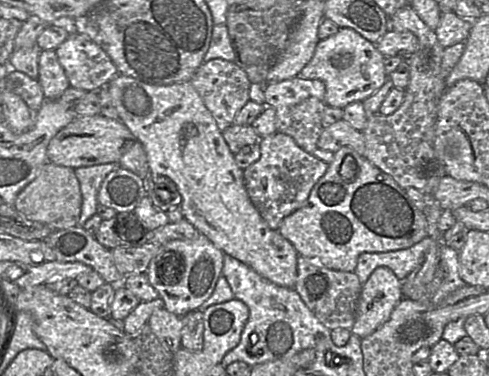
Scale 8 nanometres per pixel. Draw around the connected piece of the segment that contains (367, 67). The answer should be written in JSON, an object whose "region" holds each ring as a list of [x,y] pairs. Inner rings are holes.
{"region":[[[340,28],[334,35],[318,42],[311,60],[297,76],[321,80],[326,89],[326,106],[343,109],[350,103],[368,98],[384,84],[388,77],[384,69],[384,57],[375,43],[352,29]]]}

